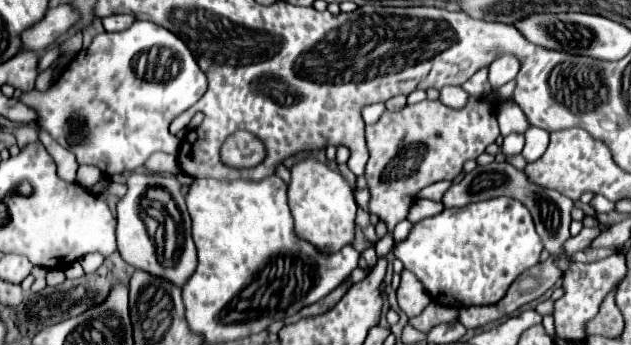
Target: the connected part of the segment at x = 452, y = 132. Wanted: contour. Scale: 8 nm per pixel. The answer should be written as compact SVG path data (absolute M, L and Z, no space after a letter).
M471 95L467 105L453 109L443 105L439 99L405 105L399 111L385 111L381 119L367 127L369 161L365 167L365 179L371 191L369 211L385 221L391 233L395 225L407 219L411 201L417 193L437 181L453 181L467 159L479 157L493 137L499 137L497 125L497 99Z

